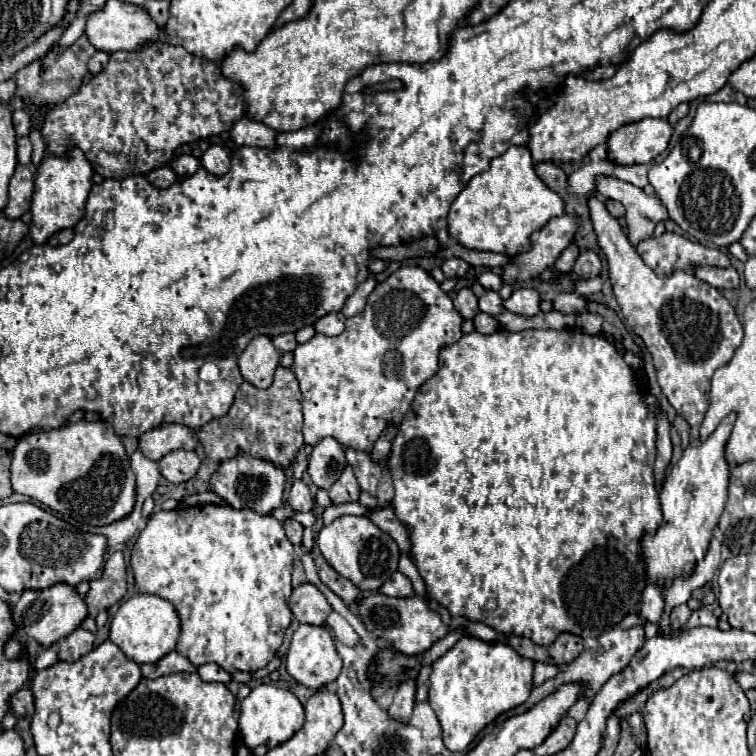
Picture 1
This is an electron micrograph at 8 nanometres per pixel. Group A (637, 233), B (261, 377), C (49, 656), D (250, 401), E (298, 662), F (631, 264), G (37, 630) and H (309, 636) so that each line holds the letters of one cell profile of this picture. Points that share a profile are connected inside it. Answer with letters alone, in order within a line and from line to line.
A
B
C
D
E H
F
G

